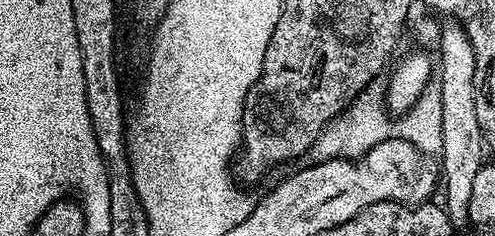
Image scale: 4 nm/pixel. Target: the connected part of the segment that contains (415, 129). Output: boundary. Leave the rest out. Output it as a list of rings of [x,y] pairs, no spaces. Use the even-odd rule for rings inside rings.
[[[373,83],[361,91],[360,96],[327,125],[312,144],[310,153],[316,161],[328,161],[332,157],[355,159],[363,157],[378,143],[388,137],[401,137],[414,143],[425,155],[439,154],[442,147],[442,99],[439,92],[426,91],[414,103],[409,113],[403,114],[395,125],[386,108],[386,93],[379,84]]]

